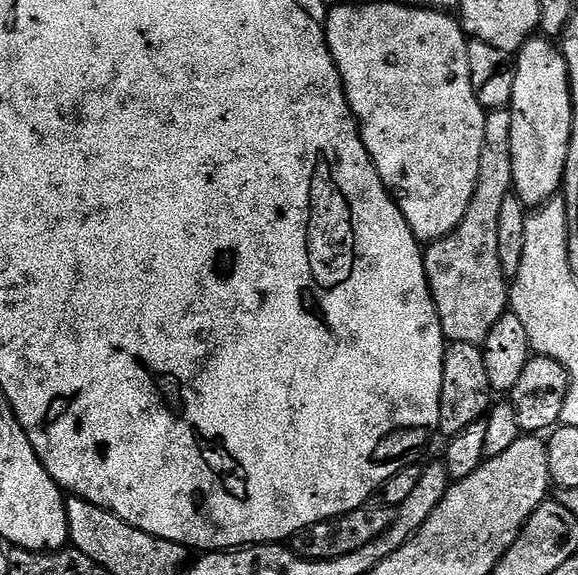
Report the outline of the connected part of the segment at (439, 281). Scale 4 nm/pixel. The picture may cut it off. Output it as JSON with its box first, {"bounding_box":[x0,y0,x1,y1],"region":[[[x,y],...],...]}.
{"bounding_box":[424,111,514,345],"region":[[[486,111],[483,150],[479,154],[479,178],[471,206],[457,229],[424,249],[425,273],[446,341],[484,345],[491,326],[509,308],[510,281],[499,258],[499,206],[514,191],[511,170],[511,111]]]}

